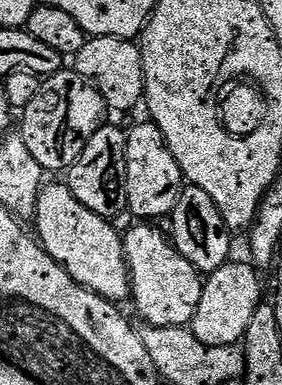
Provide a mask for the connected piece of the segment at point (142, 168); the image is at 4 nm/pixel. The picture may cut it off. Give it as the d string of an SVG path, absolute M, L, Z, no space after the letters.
M152 123L137 125L133 130L130 128L125 138L125 158L128 212L134 213L137 219L168 218L175 203L179 203L179 195L187 182L179 163L175 163L175 155L171 155L163 139L163 131L159 131L159 127Z

